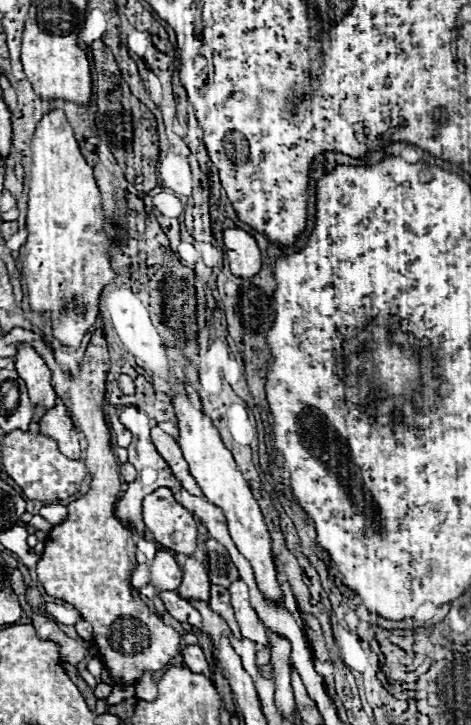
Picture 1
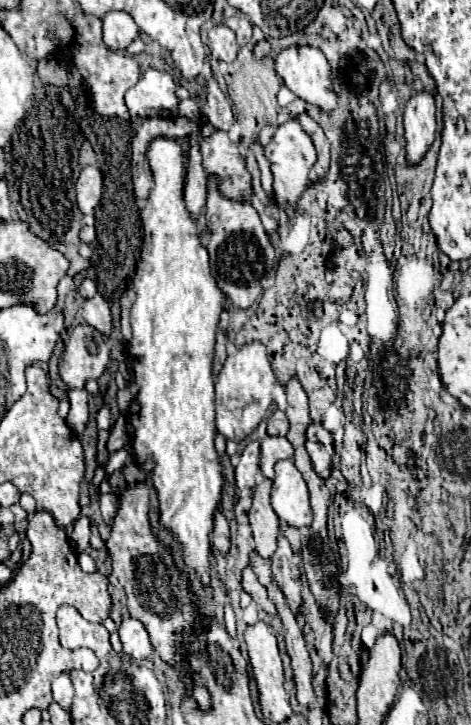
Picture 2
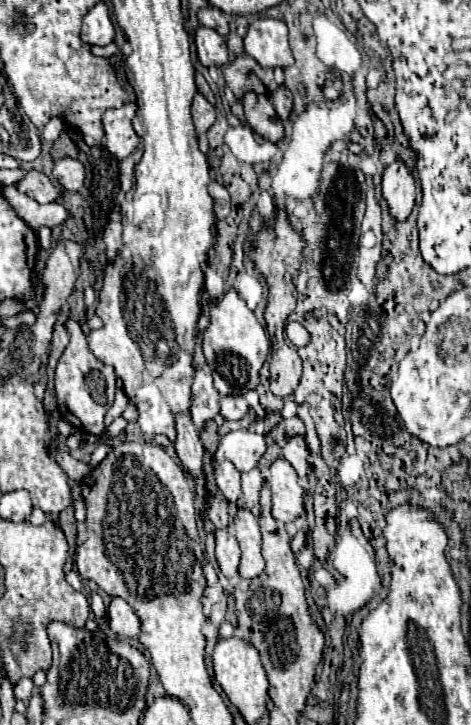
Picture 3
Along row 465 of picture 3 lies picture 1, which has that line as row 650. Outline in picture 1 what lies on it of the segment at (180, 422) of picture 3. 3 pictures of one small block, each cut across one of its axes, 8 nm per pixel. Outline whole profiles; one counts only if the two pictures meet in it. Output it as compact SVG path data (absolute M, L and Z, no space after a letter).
M192 644L192 646L186 646L182 650L182 658L184 658L184 664L192 670L192 672L204 672L208 668L208 662L204 658L204 652L198 644Z

